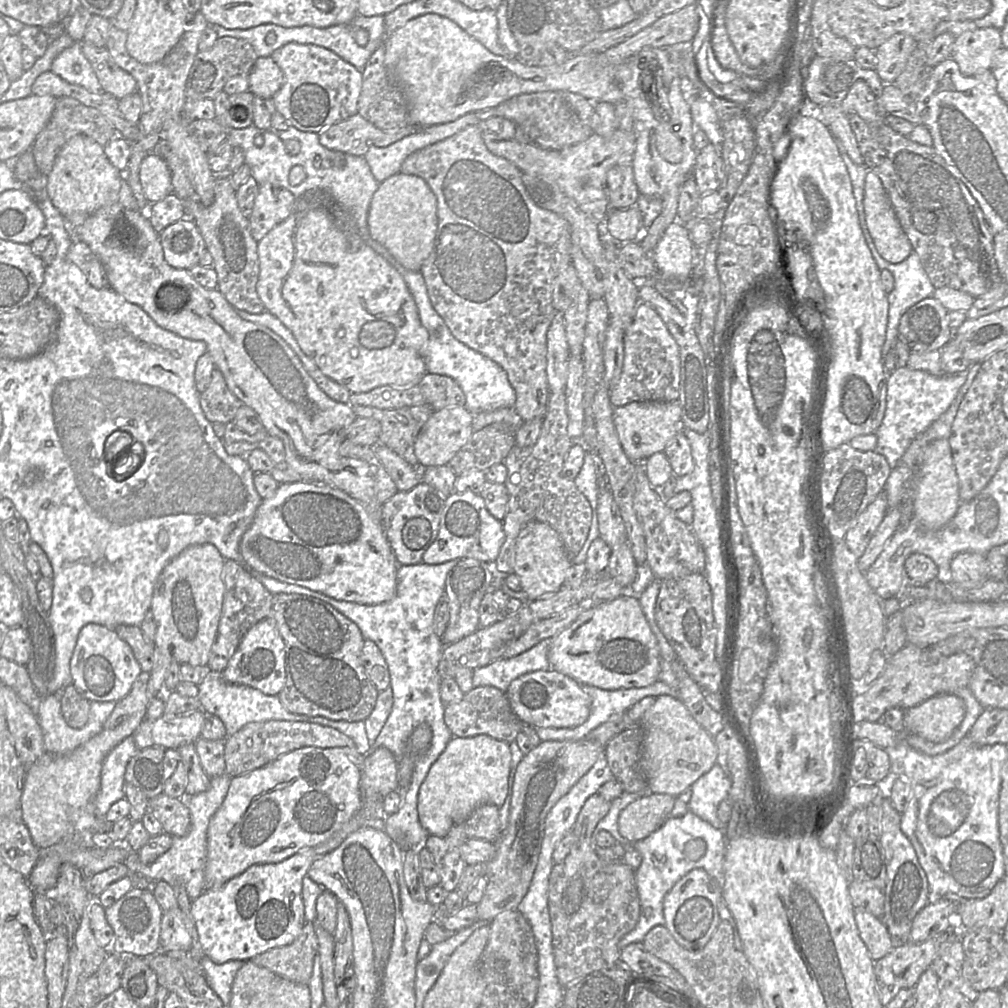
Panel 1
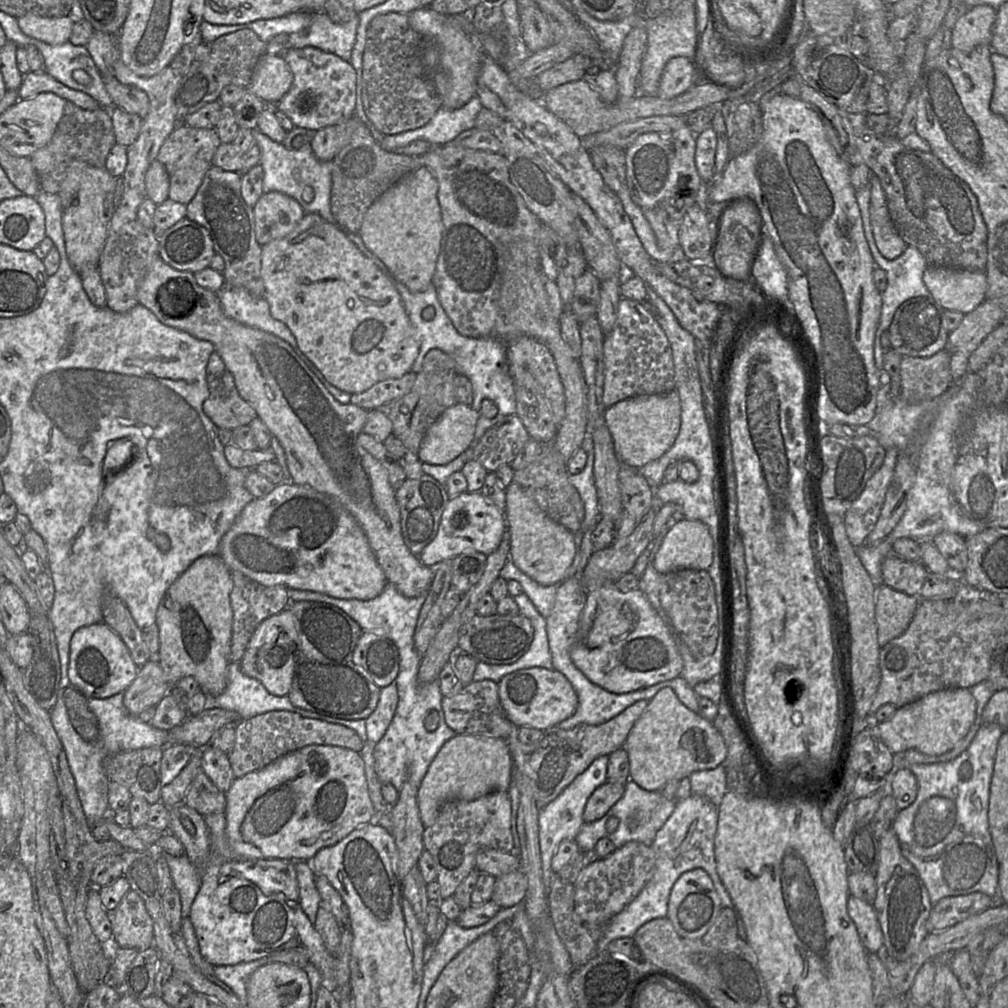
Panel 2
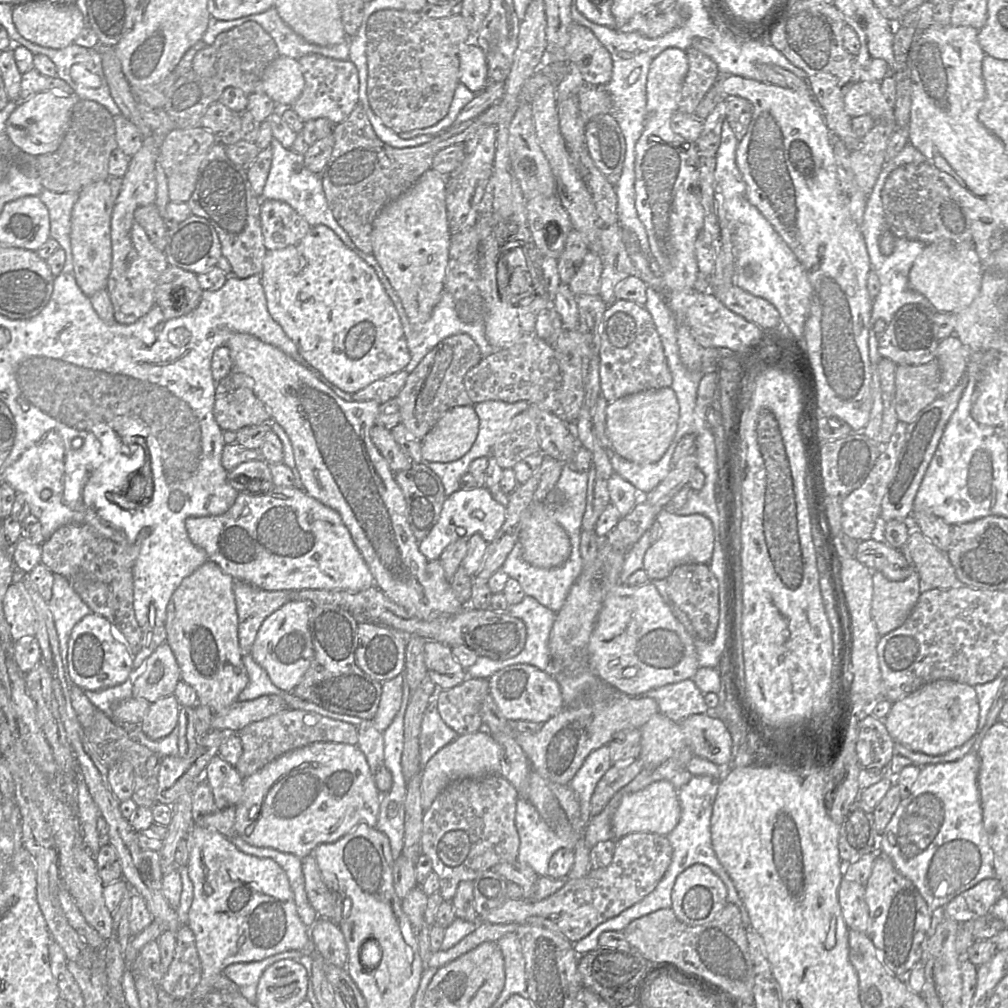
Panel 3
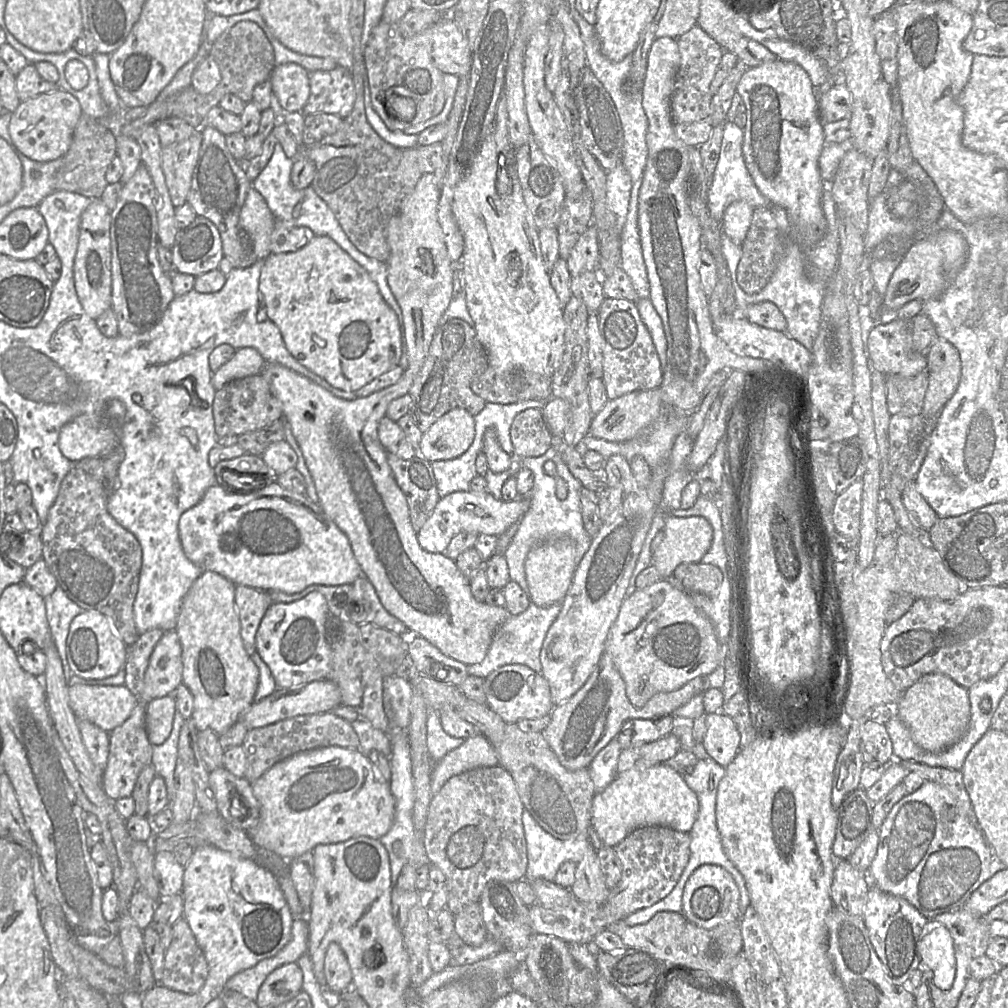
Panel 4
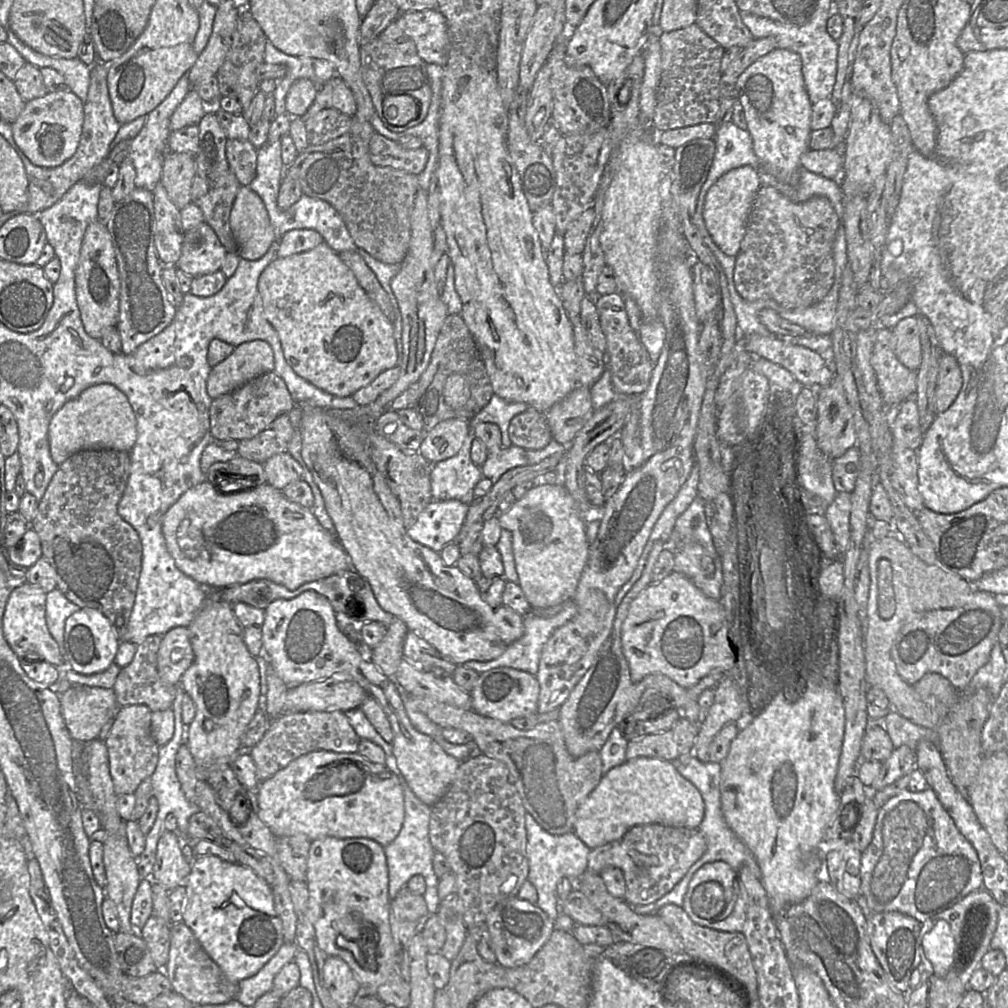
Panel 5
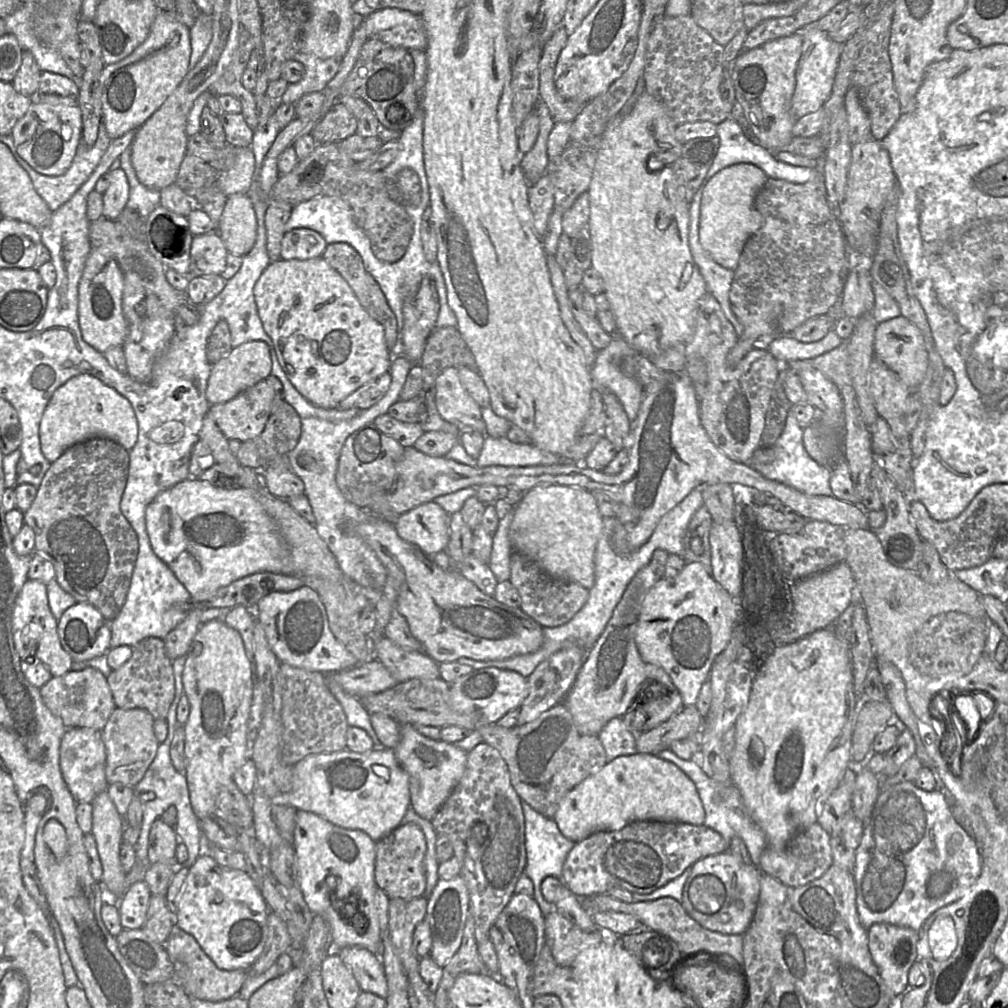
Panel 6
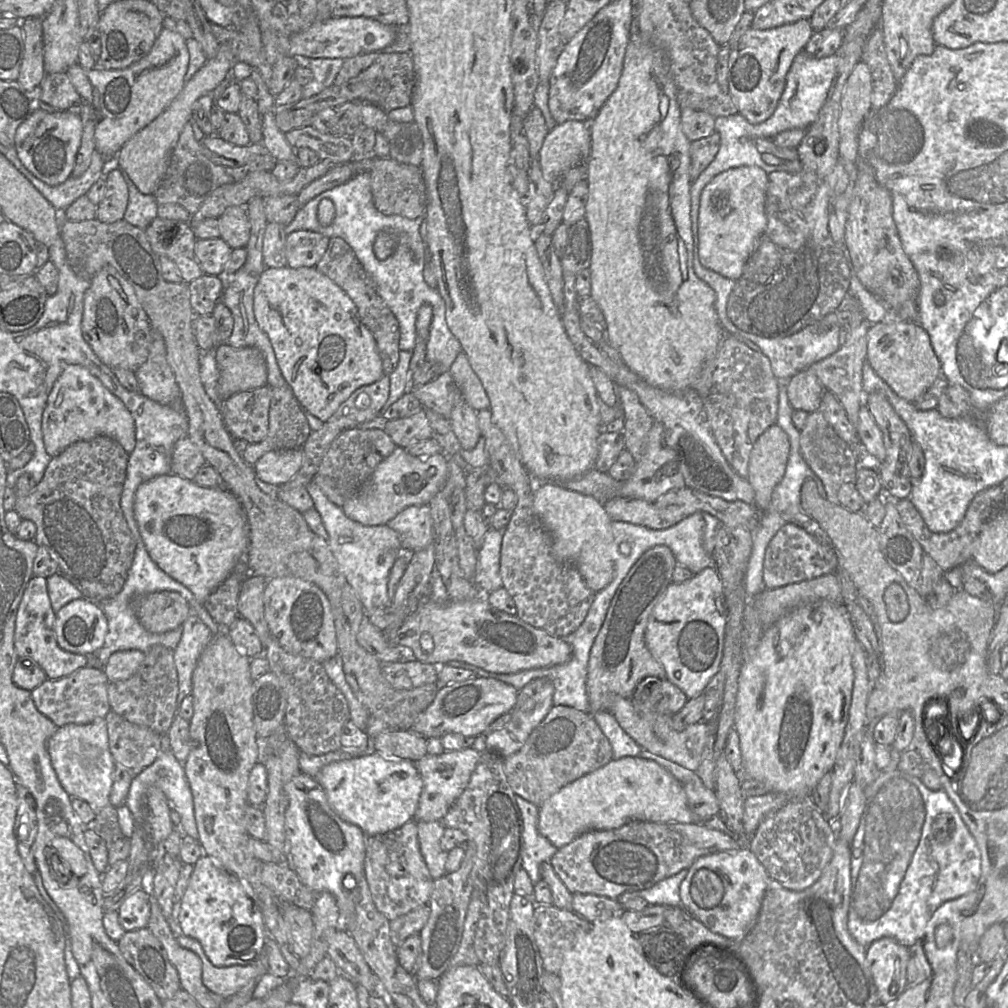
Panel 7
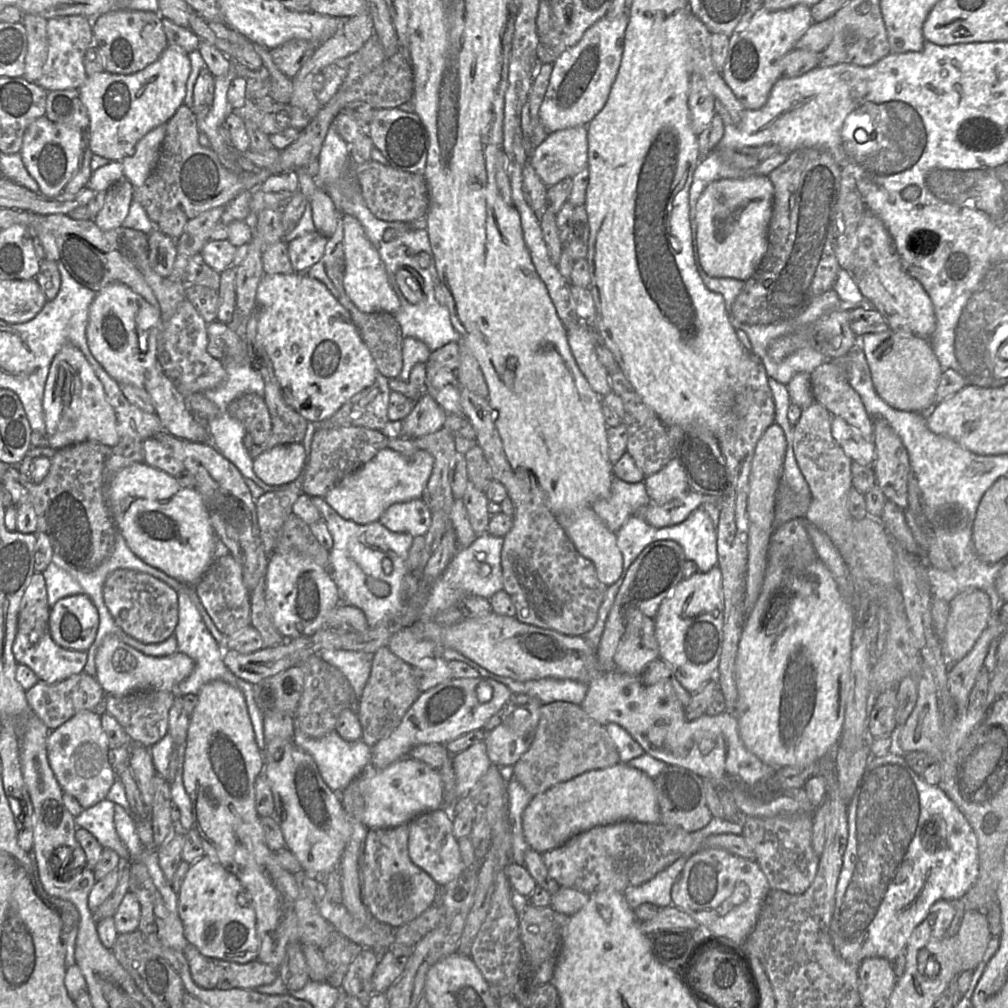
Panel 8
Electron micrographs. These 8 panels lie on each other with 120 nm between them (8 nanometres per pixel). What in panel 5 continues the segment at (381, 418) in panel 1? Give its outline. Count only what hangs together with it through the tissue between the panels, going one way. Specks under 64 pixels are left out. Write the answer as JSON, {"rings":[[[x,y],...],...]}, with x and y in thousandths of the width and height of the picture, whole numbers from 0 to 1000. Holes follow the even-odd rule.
{"rings":[[[444,312],[438,323],[426,360],[418,371],[415,379],[416,394],[411,405],[417,411],[420,428],[426,428],[436,419],[448,415],[466,417],[480,403],[488,392],[489,385],[483,372],[481,362],[476,353],[473,341],[456,312]],[[449,370],[457,371],[462,375],[466,384],[466,395],[455,405],[448,406],[440,398],[439,383],[443,374]]]}

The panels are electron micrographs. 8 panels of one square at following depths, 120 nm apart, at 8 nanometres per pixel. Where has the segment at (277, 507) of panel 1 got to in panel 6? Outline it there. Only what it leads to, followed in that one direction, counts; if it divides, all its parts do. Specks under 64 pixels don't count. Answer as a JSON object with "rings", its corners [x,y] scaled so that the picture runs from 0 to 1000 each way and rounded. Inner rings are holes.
{"rings":[[[187,474],[158,489],[146,502],[144,508],[145,526],[152,548],[171,565],[176,574],[183,580],[189,590],[190,597],[201,598],[215,585],[223,582],[233,575],[256,567],[270,567],[275,569],[292,569],[292,559],[288,545],[282,537],[274,518],[264,509],[260,501],[252,493],[252,486],[243,484],[219,484],[198,476]]]}

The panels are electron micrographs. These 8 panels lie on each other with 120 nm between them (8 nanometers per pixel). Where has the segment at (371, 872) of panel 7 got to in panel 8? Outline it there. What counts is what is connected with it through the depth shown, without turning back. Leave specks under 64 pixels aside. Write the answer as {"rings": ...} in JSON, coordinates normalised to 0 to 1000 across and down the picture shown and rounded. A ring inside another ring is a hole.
{"rings":[[[405,817],[365,822],[357,860],[361,898],[376,915],[390,921],[411,913],[435,892],[436,878],[406,850],[405,831]]]}

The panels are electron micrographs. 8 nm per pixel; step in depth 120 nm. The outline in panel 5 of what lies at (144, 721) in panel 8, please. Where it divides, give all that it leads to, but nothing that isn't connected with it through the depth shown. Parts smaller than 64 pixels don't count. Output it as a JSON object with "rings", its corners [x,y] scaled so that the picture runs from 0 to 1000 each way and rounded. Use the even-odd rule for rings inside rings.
{"rings":[[[149,630],[136,641],[132,655],[120,663],[112,681],[116,697],[126,699],[145,699],[151,706],[163,705],[171,701],[176,689],[176,680],[160,674],[156,664],[156,648],[162,630]]]}

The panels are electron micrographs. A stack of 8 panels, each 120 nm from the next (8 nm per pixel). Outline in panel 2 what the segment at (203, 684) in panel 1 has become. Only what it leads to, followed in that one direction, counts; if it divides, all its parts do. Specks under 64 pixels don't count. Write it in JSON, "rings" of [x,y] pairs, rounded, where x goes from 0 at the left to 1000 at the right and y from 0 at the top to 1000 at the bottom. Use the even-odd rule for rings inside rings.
{"rings":[[[238,656],[227,658],[225,681],[219,688],[209,692],[209,699],[233,705],[239,714],[267,705],[283,704],[295,707],[297,704],[297,701],[292,700],[285,689],[273,690],[267,688],[258,676],[242,669],[239,665]]]}

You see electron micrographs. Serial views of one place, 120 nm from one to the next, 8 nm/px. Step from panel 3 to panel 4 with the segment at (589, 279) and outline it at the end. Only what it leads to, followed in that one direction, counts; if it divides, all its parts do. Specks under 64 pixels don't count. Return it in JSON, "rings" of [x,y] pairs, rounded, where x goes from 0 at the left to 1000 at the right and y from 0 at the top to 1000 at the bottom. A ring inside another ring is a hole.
{"rings":[[[585,222],[575,234],[562,258],[566,274],[580,269],[591,269],[594,262],[594,236],[589,223]]]}

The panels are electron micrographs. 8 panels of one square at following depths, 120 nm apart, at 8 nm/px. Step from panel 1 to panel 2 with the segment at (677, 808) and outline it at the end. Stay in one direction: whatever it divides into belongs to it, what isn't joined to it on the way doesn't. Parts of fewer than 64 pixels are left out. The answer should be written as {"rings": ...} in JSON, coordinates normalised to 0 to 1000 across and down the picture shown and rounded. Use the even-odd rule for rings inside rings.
{"rings":[[[719,761],[690,765],[684,770],[687,789],[695,790],[713,801],[721,786]]]}

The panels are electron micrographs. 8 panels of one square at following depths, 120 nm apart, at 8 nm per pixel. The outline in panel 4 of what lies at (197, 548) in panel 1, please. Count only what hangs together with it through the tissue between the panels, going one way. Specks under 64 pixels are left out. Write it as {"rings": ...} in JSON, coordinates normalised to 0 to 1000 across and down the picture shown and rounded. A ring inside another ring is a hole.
{"rings":[[[201,565],[182,593],[174,626],[181,642],[181,678],[191,689],[190,716],[195,725],[210,724],[215,729],[223,727],[236,716],[242,706],[253,696],[257,665],[242,643],[238,631],[238,615],[233,598],[233,579],[224,572]]]}

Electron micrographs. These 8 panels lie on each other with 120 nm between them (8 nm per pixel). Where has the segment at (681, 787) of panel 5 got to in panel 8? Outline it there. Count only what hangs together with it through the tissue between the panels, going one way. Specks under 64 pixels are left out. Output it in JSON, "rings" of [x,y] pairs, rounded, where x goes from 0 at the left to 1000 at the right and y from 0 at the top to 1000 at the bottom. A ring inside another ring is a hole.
{"rings":[[[615,756],[599,763],[582,765],[529,790],[519,806],[518,821],[525,841],[538,847],[588,820],[619,813],[655,816],[656,808],[649,773]]]}

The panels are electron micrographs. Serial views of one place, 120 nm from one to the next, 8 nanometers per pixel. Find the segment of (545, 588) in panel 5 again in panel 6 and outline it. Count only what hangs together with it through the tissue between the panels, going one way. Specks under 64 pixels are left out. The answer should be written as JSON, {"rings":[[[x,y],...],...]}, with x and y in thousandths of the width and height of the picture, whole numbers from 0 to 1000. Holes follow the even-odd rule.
{"rings":[[[533,481],[510,504],[504,533],[508,548],[529,556],[548,573],[566,576],[585,585],[590,578],[589,550],[598,526],[591,496],[575,483]]]}

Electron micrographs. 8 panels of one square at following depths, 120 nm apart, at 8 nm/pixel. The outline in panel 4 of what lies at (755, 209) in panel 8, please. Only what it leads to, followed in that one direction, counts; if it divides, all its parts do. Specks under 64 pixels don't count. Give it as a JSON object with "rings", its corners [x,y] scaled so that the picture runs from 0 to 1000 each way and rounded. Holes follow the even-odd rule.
{"rings":[[[729,199],[718,209],[715,230],[735,243],[741,233],[748,206],[739,199]]]}

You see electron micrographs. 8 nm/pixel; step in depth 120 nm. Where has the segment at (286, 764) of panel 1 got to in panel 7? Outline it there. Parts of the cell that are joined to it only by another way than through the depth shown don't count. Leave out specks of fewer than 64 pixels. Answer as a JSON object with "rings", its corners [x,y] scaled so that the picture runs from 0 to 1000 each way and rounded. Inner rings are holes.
{"rings":[[[372,746],[329,756],[321,760],[312,773],[319,780],[328,802],[343,815],[355,819],[363,829],[382,827],[412,813],[420,776],[407,754],[382,751]]]}

